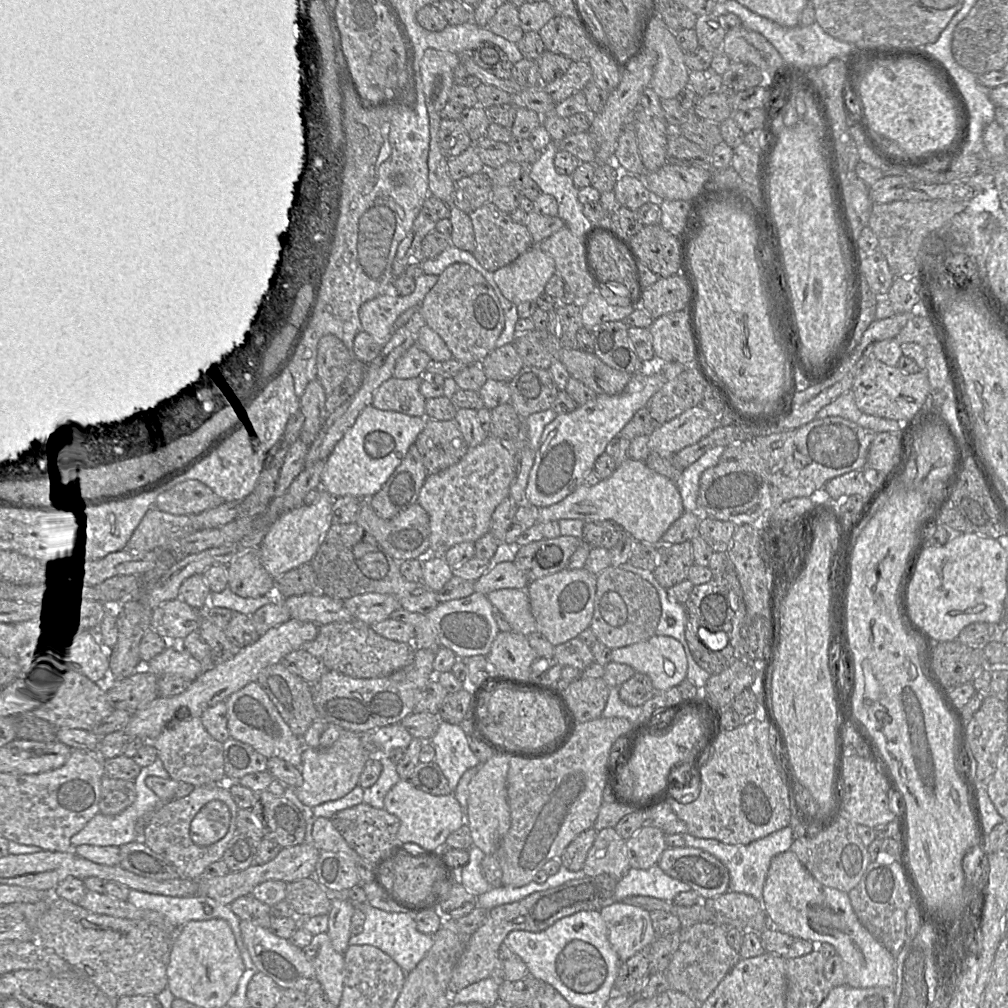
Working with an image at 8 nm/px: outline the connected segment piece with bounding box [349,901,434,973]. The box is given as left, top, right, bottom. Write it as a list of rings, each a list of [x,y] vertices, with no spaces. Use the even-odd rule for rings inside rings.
[[[351,901],[351,903],[355,909],[359,909],[365,914],[365,923],[361,933],[350,937],[349,945],[371,945],[379,948],[388,954],[405,973],[412,971],[433,946],[433,935],[424,934],[417,930],[414,918],[417,913],[385,912],[374,908],[368,902]]]

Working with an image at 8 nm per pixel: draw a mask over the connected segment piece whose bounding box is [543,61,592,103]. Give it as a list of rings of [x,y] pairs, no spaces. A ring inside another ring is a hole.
[[[587,61],[572,62],[562,77],[550,83],[543,83],[543,89],[555,103],[560,103],[572,94],[582,92],[591,80],[592,69]]]

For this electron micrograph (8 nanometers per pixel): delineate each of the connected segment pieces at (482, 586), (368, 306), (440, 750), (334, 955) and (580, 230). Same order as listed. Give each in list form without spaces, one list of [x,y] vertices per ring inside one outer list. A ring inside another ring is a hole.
[[[501,562],[491,568],[474,582],[475,592],[487,595],[504,588],[523,589],[529,585],[526,575],[514,562]]]
[[[422,274],[415,279],[415,289],[407,296],[389,292],[365,302],[359,310],[363,331],[385,343],[394,332],[397,318],[410,308],[419,308],[426,294],[438,281],[437,275]]]
[[[441,721],[435,734],[430,739],[430,743],[435,749],[434,761],[447,778],[451,793],[453,793],[463,773],[480,763],[469,747],[469,736],[458,724]]]
[[[320,933],[313,936],[311,943],[303,950],[313,965],[316,979],[320,983],[327,998],[338,1007],[343,994],[344,954],[335,951],[327,933]]]
[[[551,142],[537,159],[527,167],[529,176],[536,182],[542,193],[552,195],[558,204],[558,216],[566,227],[584,242],[592,226],[586,223],[584,204],[578,199],[579,189],[574,185],[571,175],[557,172],[554,158],[556,143]]]

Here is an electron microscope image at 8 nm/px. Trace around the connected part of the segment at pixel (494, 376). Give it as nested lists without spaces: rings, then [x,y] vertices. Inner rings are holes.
[[[513,343],[495,347],[479,364],[487,379],[509,383],[524,366]]]

